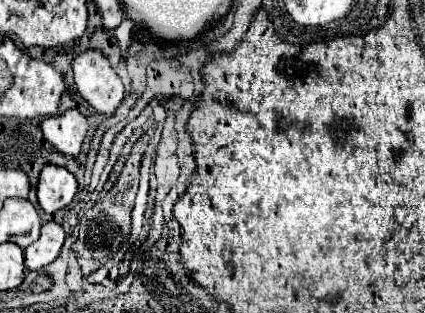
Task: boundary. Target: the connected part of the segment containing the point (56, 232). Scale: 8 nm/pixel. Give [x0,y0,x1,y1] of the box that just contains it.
[24,222,64,270]

